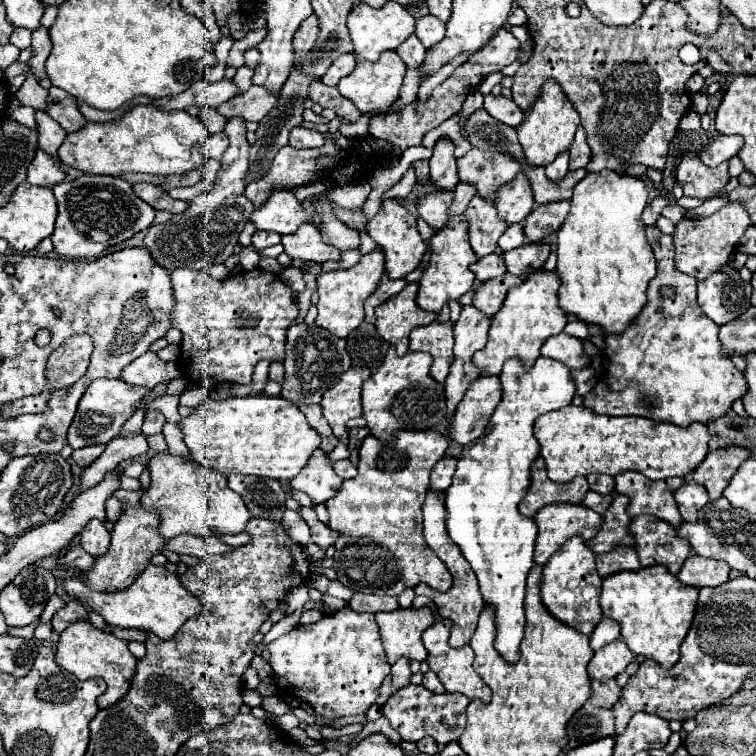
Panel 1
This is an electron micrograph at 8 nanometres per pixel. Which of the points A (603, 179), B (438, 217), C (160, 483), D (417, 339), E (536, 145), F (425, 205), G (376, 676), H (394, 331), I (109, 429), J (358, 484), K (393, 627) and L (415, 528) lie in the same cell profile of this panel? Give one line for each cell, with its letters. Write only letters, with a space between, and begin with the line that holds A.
A
B F
C
D
E
G
H
I
J L
K

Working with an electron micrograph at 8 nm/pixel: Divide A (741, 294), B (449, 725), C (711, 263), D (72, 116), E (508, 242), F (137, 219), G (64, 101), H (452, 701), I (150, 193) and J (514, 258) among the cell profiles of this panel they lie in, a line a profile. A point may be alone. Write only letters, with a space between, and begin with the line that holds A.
A
B H
C
D G
E
F
I
J

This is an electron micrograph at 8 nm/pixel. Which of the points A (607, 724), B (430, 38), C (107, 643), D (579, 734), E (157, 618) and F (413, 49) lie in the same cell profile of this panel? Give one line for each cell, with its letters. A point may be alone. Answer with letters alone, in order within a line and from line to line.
A D
B
C
E
F

